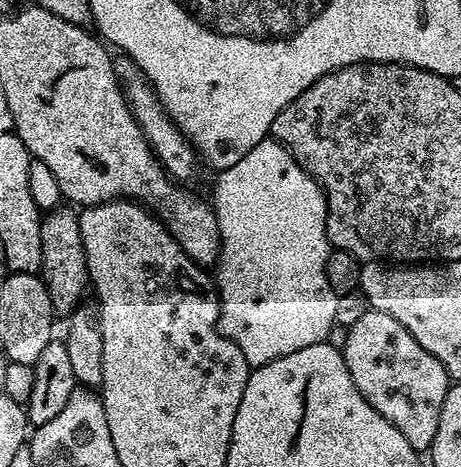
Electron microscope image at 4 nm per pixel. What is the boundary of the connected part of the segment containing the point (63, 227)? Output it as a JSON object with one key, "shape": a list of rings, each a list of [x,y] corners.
{"shape":[[[61,205],[52,208],[40,220],[42,233],[42,265],[39,276],[44,280],[44,288],[52,302],[52,314],[56,317],[67,317],[81,306],[84,290],[89,290],[88,262],[86,249],[82,245],[80,216],[71,206]]]}

